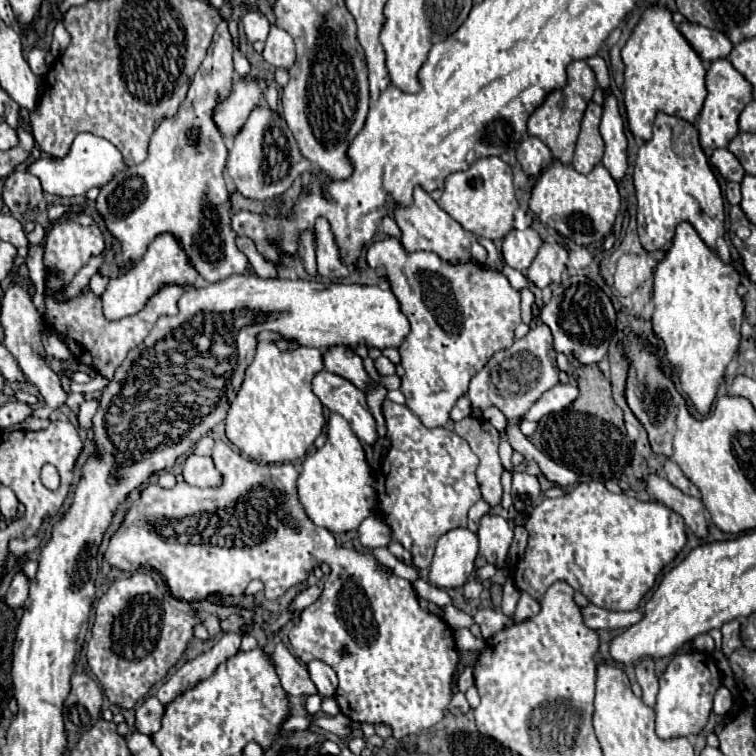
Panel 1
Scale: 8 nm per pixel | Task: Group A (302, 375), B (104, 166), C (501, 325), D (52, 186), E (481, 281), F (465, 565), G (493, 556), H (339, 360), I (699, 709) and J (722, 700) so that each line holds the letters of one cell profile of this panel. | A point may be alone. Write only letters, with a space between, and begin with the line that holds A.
A
B D
C E
F
G
H
I
J

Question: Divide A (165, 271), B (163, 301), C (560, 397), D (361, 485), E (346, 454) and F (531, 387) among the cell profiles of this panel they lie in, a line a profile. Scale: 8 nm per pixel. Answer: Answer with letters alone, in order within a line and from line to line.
A
B
C
D E
F

